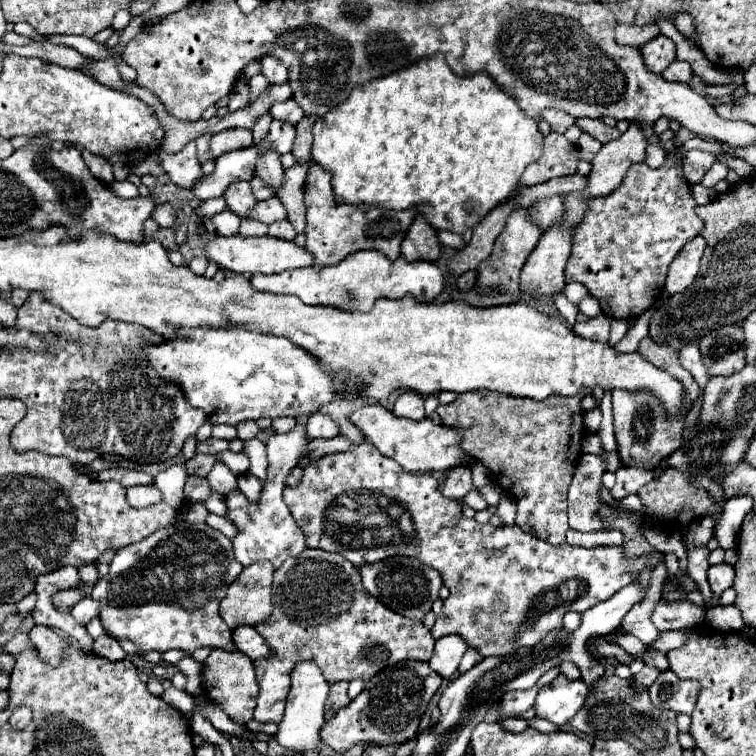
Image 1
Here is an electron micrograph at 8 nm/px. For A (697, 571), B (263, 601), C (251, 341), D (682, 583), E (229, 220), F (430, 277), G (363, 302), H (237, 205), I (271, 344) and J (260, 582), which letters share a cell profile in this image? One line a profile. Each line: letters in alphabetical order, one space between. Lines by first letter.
A
B J
C I
D
E
F G
H

